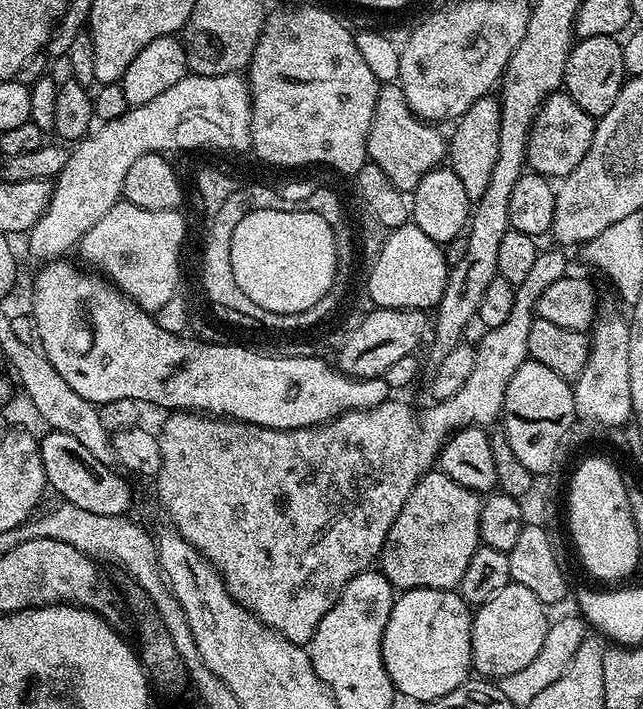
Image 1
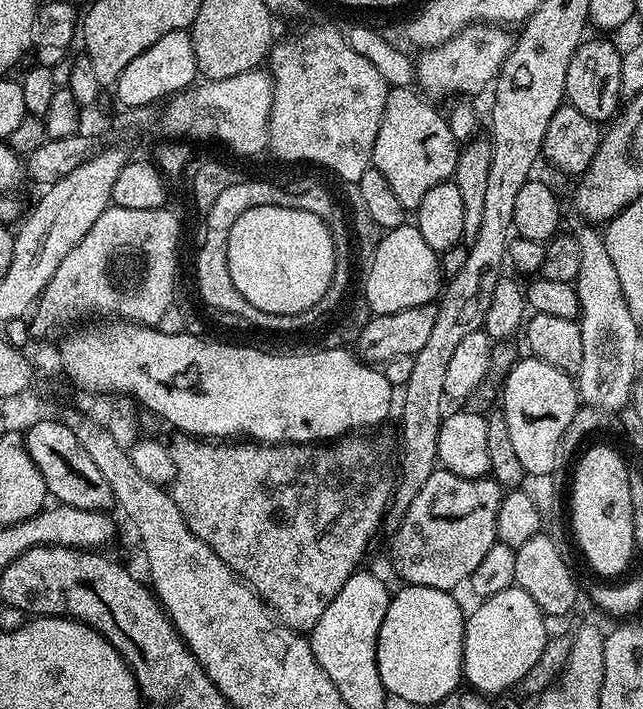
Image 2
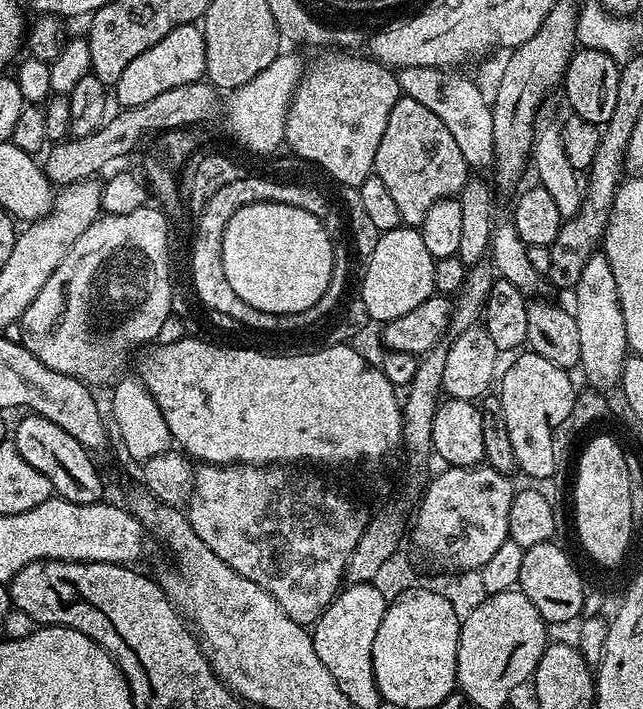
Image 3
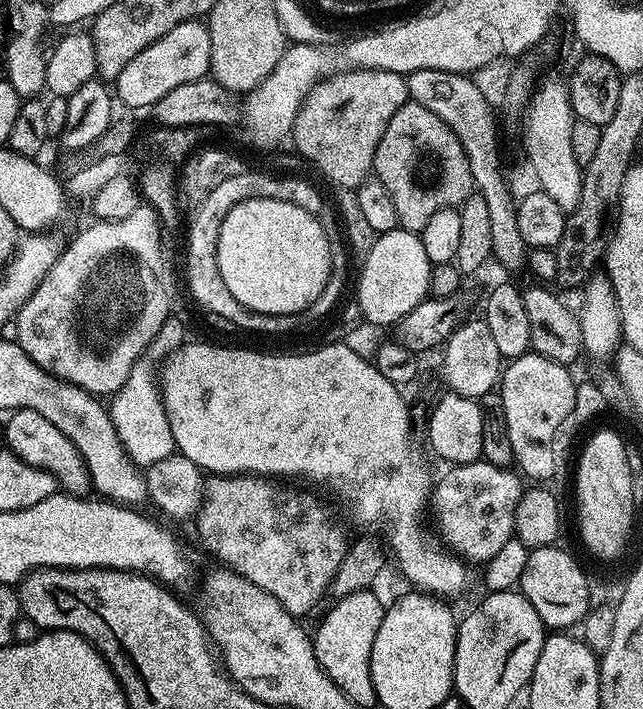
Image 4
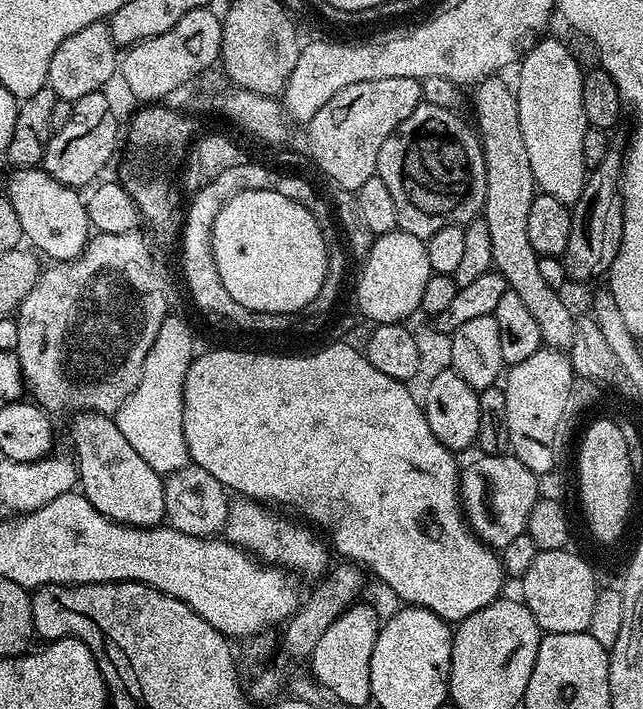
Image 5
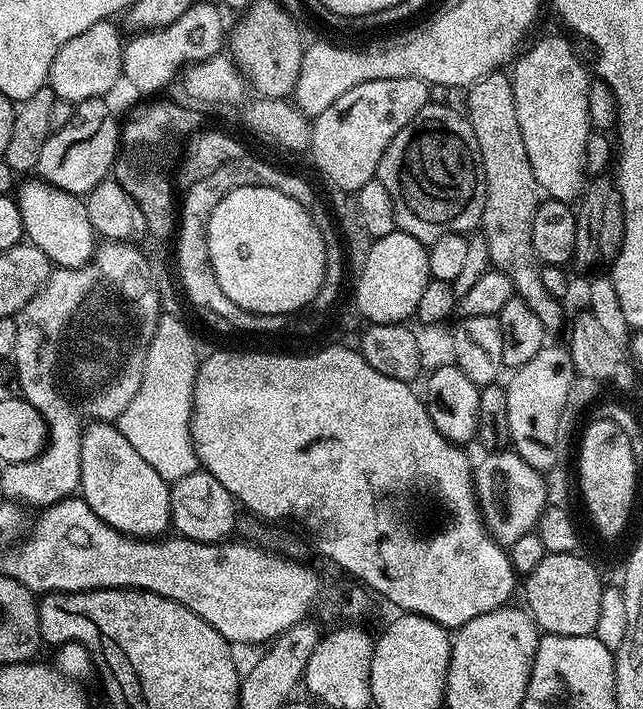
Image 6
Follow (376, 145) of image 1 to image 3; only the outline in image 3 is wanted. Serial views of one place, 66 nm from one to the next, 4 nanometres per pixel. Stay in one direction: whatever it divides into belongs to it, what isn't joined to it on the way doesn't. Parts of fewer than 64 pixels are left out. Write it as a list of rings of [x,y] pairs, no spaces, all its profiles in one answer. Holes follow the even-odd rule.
[[[401,95],[394,110],[390,110],[386,134],[378,142],[374,174],[390,189],[401,221],[408,226],[419,226],[434,202],[459,197],[470,178],[470,169],[453,135],[437,114],[414,98]]]

